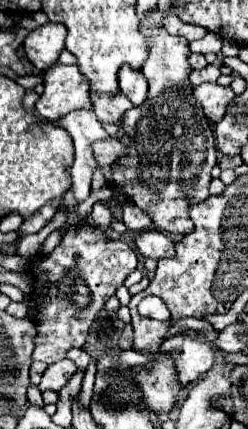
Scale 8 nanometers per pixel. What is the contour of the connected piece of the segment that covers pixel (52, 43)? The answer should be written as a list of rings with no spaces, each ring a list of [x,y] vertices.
[[[48,22],[28,32],[24,40],[26,56],[38,70],[46,70],[48,66],[52,66],[52,62],[58,60],[60,52],[64,50],[64,38],[66,38],[64,24]]]

